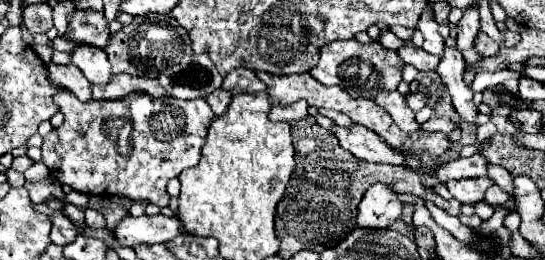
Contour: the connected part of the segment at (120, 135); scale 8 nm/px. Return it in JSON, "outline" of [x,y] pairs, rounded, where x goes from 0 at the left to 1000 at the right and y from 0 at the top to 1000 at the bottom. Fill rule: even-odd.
{"outline":[[[114,342],[97,369],[97,385],[116,438],[117,465],[108,500],[101,492],[79,531],[75,562],[79,623],[94,677],[152,746],[229,754],[240,769],[266,762],[292,800],[310,792],[314,769],[306,746],[306,700],[328,677],[332,654],[365,631],[369,569],[380,523],[380,477],[391,454],[391,423],[372,377],[328,385],[317,369],[299,369],[284,385],[262,354],[244,354],[222,385],[145,392],[132,354]]]}

